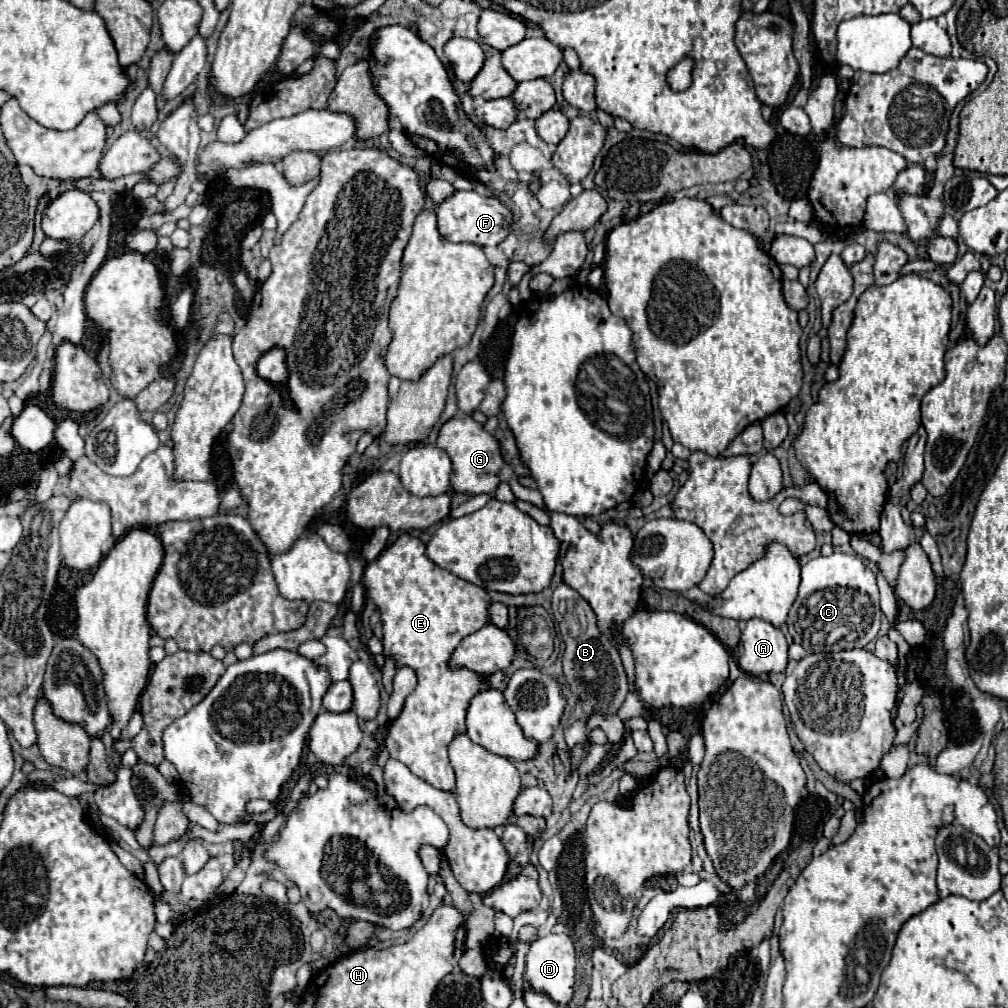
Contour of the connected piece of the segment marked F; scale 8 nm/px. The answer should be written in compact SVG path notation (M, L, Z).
M456 191L450 199L446 199L446 203L440 203L438 209L438 231L444 239L448 241L466 241L466 243L474 243L480 247L486 245L500 245L510 229L512 229L512 211L494 195L486 197L480 195L476 191Z

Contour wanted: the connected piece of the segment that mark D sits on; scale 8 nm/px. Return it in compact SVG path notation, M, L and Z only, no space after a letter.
M546 935L542 939L532 941L530 951L526 955L526 971L524 981L528 981L536 991L546 993L552 1001L566 1005L572 999L574 987L574 971L576 971L576 951L572 939L568 935Z

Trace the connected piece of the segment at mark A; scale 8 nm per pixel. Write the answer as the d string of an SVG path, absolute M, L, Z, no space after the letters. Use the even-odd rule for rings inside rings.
M748 619L736 647L738 665L750 675L780 673L788 665L788 643L780 629L764 619Z

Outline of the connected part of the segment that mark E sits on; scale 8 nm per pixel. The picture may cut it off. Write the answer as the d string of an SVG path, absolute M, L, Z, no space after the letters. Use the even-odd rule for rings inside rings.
M402 533L390 547L386 547L372 563L366 565L362 583L366 587L366 593L372 597L376 607L382 615L384 625L384 657L392 657L396 667L410 667L414 669L418 677L416 689L408 695L402 713L392 721L390 733L386 737L386 749L390 751L390 757L402 761L416 777L424 779L426 783L434 785L440 791L454 791L454 769L450 765L448 757L448 745L454 739L454 735L462 733L466 729L466 713L470 707L470 701L480 693L490 689L488 677L478 675L466 667L450 667L450 657L454 649L460 645L460 641L484 625L490 623L490 605L492 599L488 597L486 589L476 587L448 569L438 567L434 561L430 561L424 555L424 543L416 537L410 537L408 533Z

